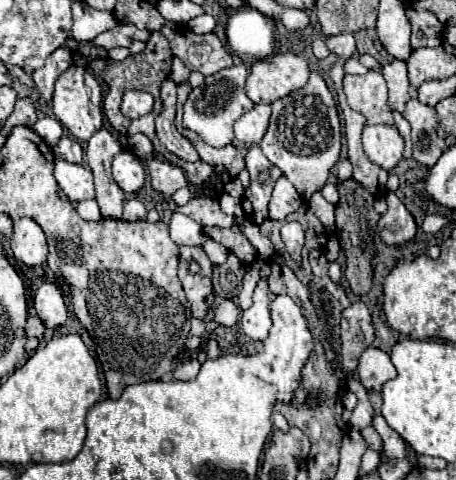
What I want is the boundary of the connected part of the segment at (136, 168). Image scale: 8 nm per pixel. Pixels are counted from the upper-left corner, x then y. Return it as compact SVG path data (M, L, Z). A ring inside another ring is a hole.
M122 152L114 158L112 176L124 192L138 192L146 182L146 172L142 162L130 152Z

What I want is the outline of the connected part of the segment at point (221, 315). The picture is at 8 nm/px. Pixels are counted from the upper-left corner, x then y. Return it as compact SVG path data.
M222 300L216 306L214 320L218 324L224 324L224 326L234 326L238 322L238 314L240 314L240 308L238 308L238 304L234 300Z

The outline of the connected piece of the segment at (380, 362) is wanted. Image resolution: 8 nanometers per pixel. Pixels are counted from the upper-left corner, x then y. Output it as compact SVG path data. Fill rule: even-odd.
M378 348L364 350L360 364L358 364L360 382L368 392L380 392L382 386L396 378L396 368L390 362L390 356Z

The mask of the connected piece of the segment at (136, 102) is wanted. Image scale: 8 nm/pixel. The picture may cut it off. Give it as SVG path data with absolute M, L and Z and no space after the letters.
M128 90L124 93L121 111L130 118L142 116L144 112L150 112L154 104L154 98L150 94L144 94L142 91Z

